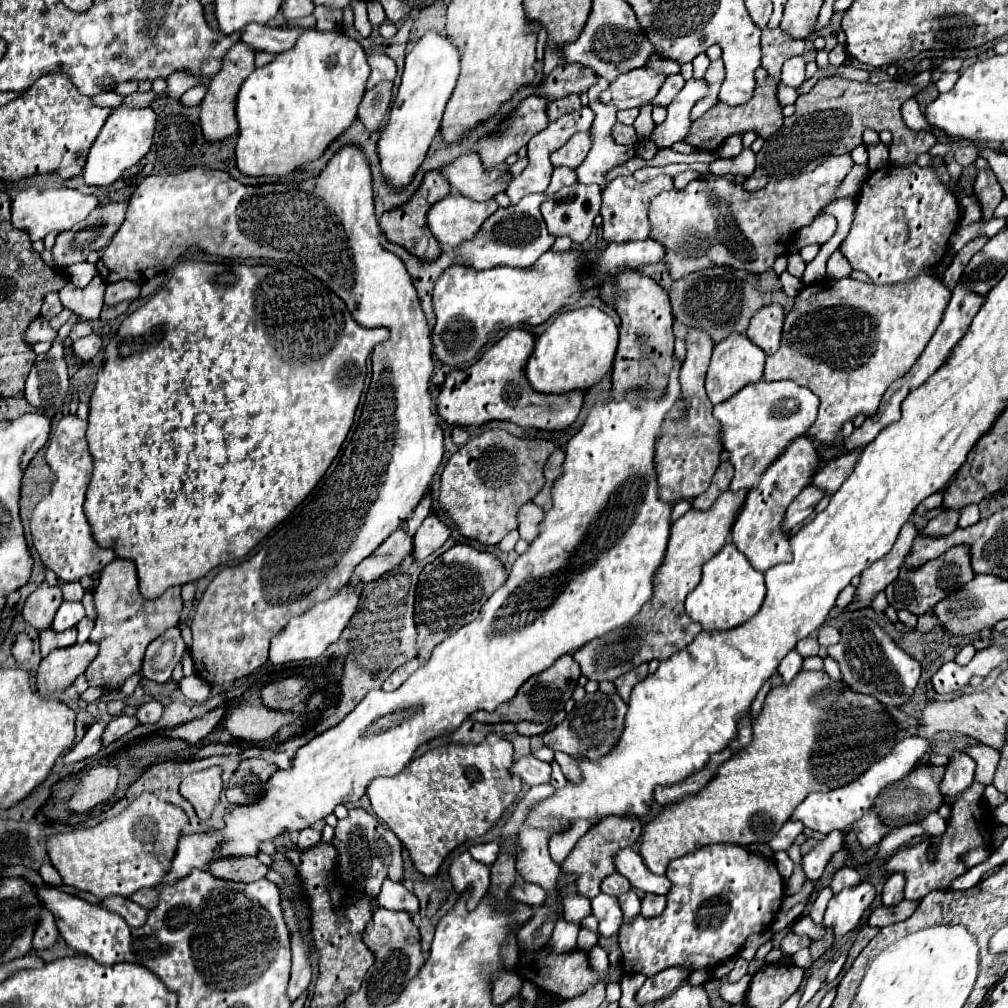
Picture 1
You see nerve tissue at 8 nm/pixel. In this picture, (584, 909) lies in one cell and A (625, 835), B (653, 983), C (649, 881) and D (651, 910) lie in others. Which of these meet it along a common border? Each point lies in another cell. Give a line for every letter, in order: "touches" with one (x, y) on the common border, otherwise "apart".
A: touches (579, 893)
B: apart
C: apart
D: apart

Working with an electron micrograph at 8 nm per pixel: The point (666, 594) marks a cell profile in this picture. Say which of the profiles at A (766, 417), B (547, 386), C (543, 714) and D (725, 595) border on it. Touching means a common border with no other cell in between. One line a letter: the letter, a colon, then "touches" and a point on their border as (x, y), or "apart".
A: touches (738, 490)
B: apart
C: touches (577, 663)
D: touches (697, 585)

